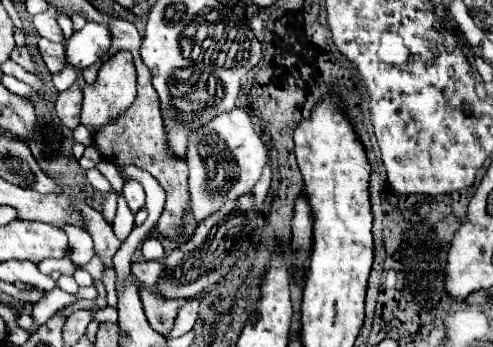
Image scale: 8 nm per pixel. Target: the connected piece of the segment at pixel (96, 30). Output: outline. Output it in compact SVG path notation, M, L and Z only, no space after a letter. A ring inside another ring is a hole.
M87 22L83 30L75 32L67 42L65 42L65 58L67 64L73 66L75 70L83 70L97 62L111 44L111 36L105 24L95 24Z

